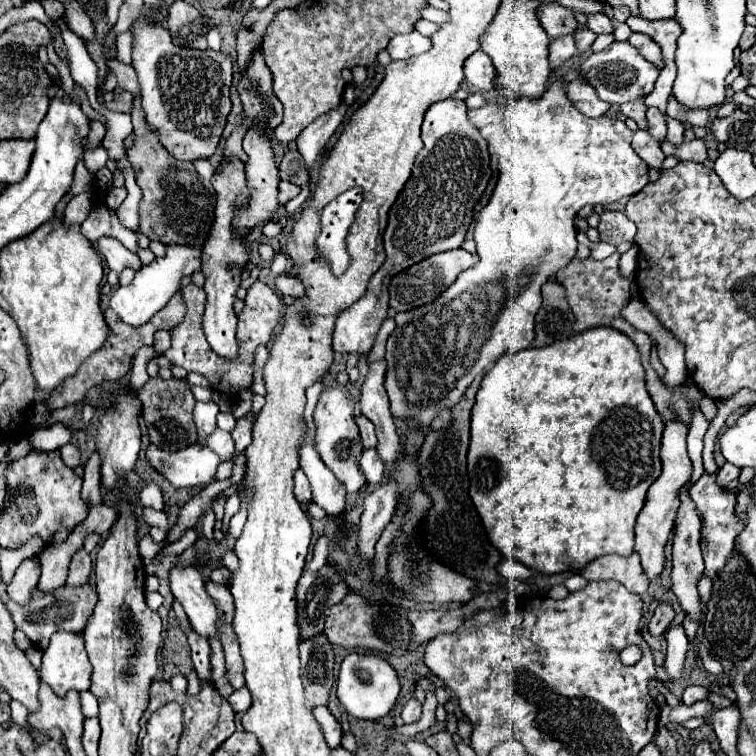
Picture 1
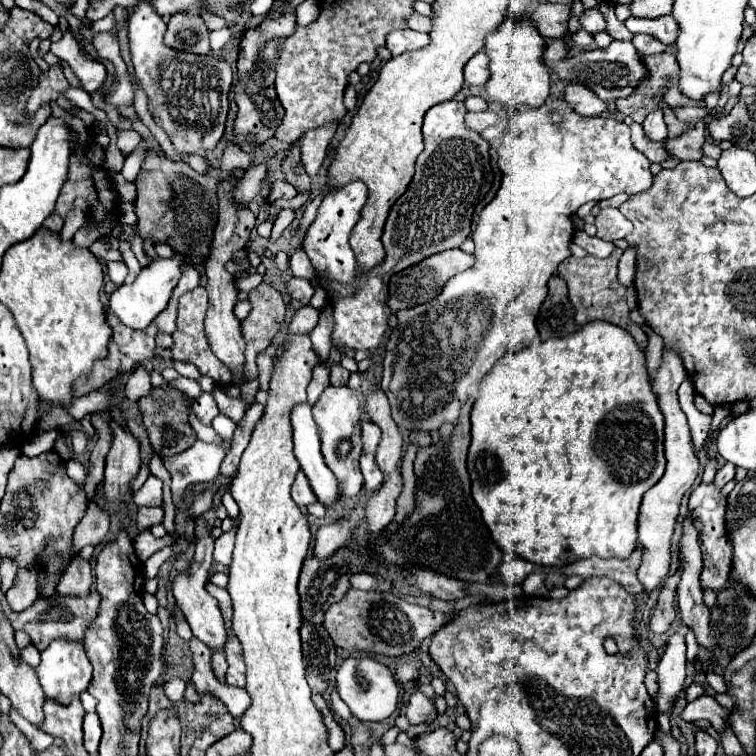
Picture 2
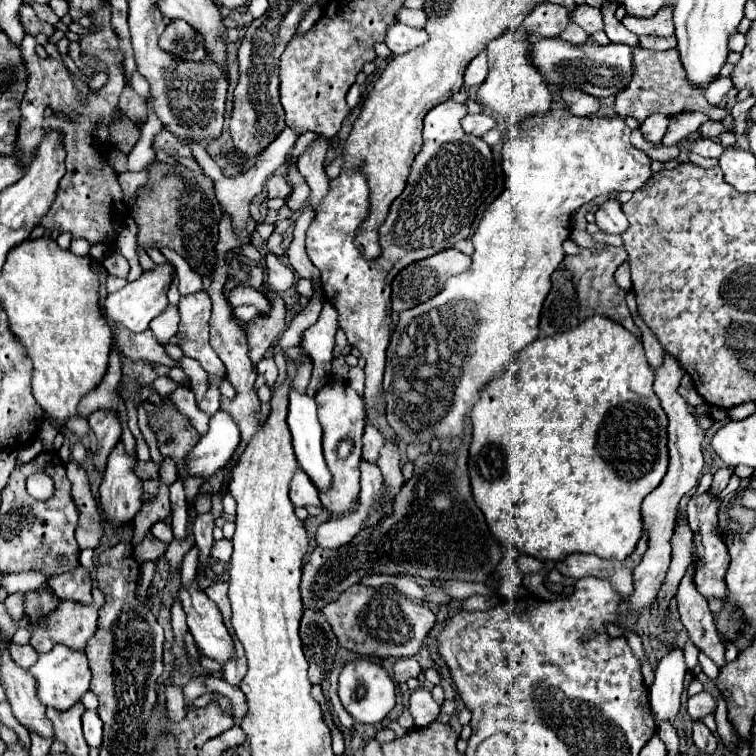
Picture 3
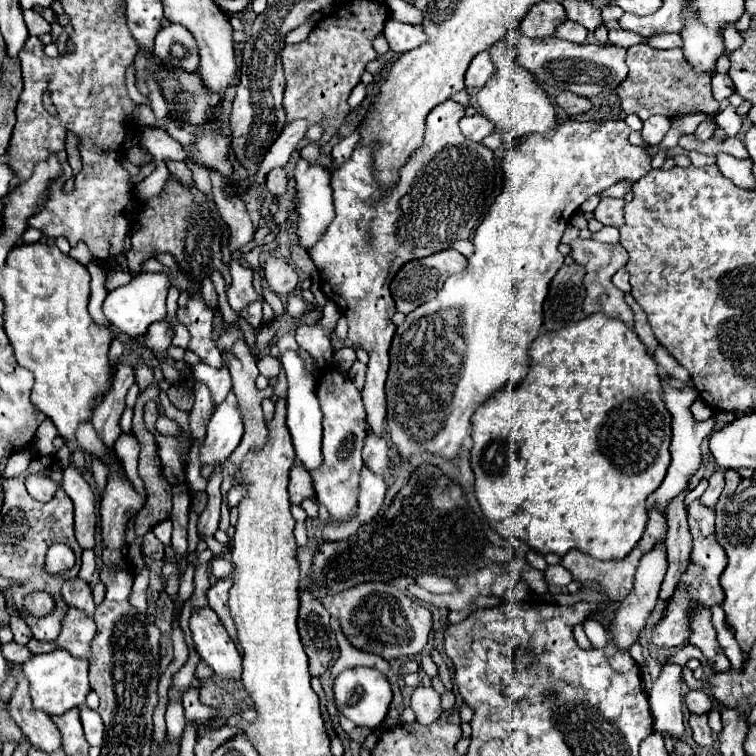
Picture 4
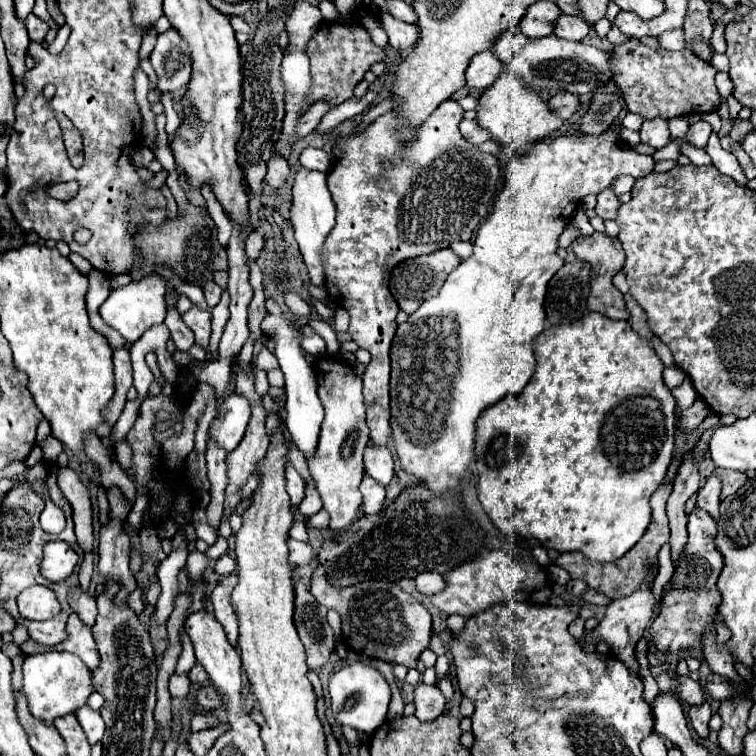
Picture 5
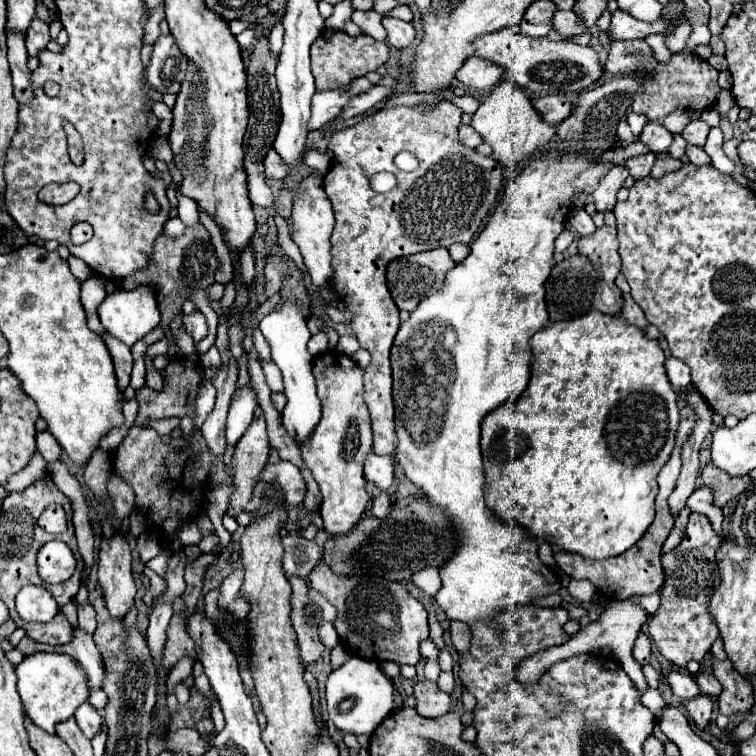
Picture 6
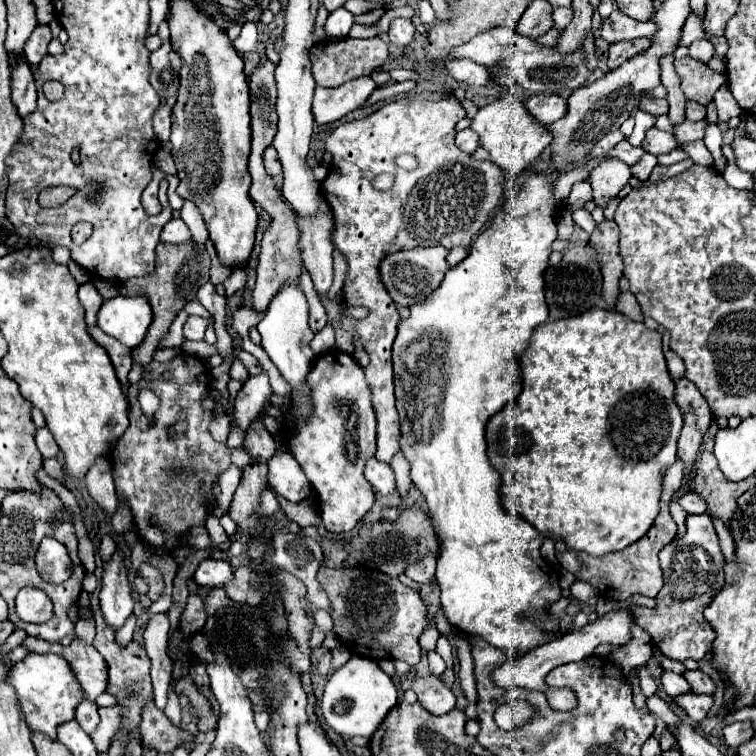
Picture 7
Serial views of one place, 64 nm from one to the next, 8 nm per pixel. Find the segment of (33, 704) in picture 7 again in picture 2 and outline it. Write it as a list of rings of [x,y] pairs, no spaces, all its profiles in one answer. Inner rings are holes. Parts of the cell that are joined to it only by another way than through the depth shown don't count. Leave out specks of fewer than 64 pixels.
[[[56,638],[50,642],[50,646],[42,652],[42,662],[36,668],[38,680],[44,688],[44,694],[52,700],[58,700],[60,704],[68,704],[72,696],[78,696],[84,692],[92,680],[92,664],[88,662],[88,656],[82,648],[80,642],[66,640],[66,638]]]

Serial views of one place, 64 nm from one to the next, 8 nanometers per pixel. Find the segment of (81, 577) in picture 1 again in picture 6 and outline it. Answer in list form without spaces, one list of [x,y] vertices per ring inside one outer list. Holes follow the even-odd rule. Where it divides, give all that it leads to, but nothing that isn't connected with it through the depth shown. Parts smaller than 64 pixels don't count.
[[[76,602],[76,608],[78,608],[78,626],[86,632],[94,632],[96,628],[96,612],[94,612],[94,606],[90,602],[86,604],[78,604]]]

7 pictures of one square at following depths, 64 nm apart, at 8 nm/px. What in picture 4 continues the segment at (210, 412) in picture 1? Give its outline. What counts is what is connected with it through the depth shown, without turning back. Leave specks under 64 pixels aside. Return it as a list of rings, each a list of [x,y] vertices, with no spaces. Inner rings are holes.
[[[200,362],[198,366],[194,366],[192,376],[194,376],[196,380],[202,380],[202,382],[208,384],[210,394],[212,394],[212,404],[214,404],[214,408],[216,408],[218,404],[222,404],[224,398],[226,398],[226,394],[232,390],[230,374],[228,374],[228,368],[226,368],[226,366],[222,366],[220,370],[214,370],[214,368],[208,368],[206,364]]]

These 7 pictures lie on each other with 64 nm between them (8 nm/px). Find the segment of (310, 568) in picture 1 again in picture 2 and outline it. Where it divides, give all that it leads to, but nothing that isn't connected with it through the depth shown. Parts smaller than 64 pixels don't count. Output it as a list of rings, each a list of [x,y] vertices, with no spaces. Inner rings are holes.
[[[334,522],[334,524],[322,526],[316,534],[314,558],[324,560],[332,552],[336,552],[346,540],[350,540],[350,524],[348,522]]]

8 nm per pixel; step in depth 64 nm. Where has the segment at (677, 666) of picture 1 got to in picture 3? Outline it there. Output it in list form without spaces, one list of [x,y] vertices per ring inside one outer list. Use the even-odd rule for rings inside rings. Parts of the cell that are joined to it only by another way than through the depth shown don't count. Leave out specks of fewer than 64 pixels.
[[[674,648],[668,652],[656,666],[656,680],[650,688],[650,708],[656,720],[670,720],[678,716],[680,710],[680,696],[684,690],[684,676],[686,676],[686,662],[684,652]]]

